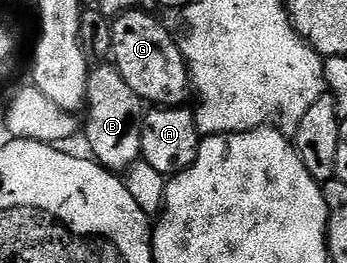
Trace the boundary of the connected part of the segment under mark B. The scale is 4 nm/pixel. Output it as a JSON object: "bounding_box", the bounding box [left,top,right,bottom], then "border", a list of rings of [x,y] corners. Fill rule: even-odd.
{"bounding_box":[84,62,146,172],"border":[[[105,62],[93,67],[90,72],[88,84],[86,85],[86,113],[88,112],[87,118],[84,118],[84,133],[86,134],[89,143],[92,145],[92,152],[94,154],[94,160],[101,163],[103,167],[108,170],[115,172],[124,172],[127,171],[130,167],[133,166],[136,162],[139,161],[142,153],[142,121],[146,115],[146,106],[142,101],[142,98],[136,96],[132,88],[125,83],[124,78],[121,76],[118,68],[111,63]]]}

